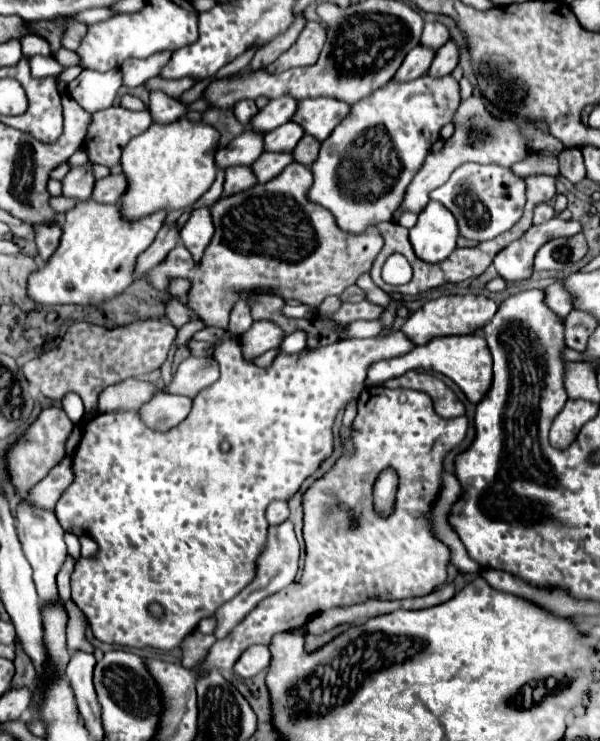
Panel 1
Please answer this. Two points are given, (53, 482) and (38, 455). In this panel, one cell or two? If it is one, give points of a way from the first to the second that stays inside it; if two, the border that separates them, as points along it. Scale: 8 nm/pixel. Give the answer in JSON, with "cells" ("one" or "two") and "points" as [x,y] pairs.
{"cells":"two","points":[[25,498],[26,493],[35,484],[43,480],[61,460],[64,460],[64,457]]}

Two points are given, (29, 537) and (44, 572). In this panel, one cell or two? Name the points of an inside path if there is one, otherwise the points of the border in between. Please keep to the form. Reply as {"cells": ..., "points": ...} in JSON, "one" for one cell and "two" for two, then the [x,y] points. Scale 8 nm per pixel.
{"cells":"one","points":[[41,554]]}

